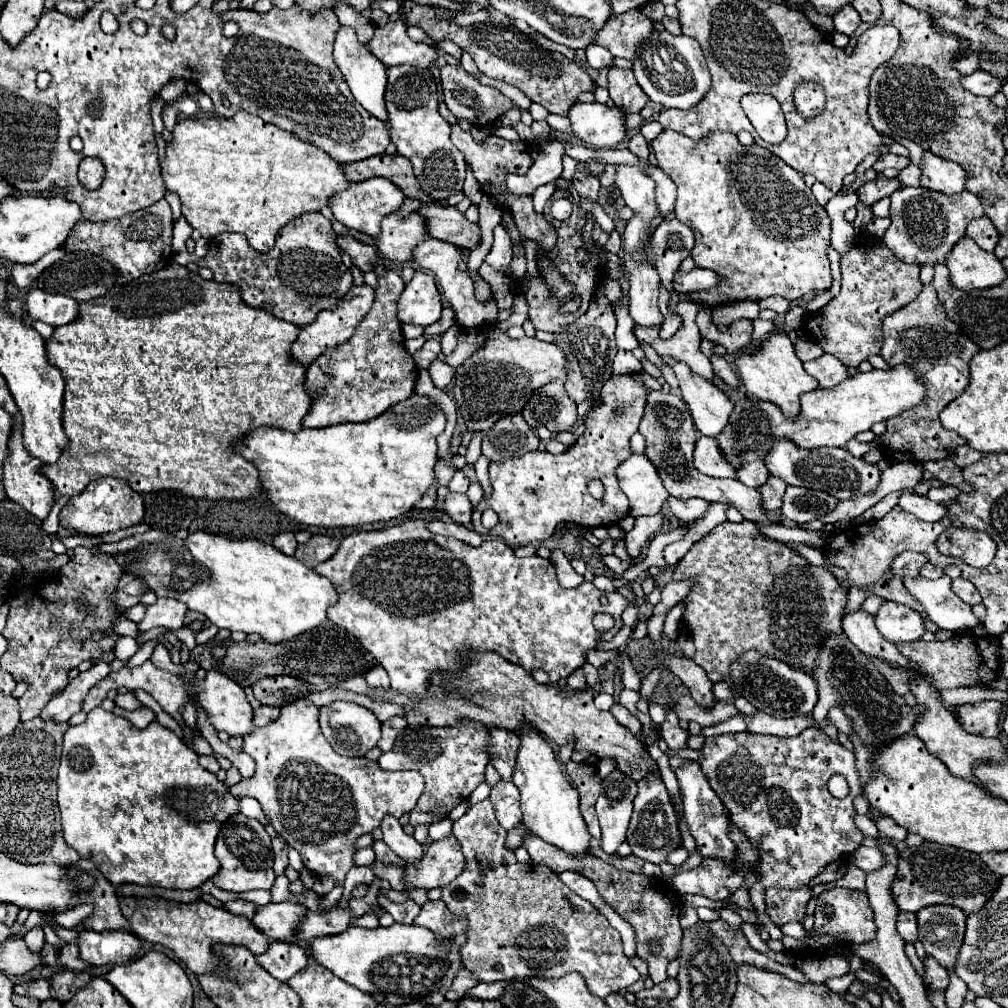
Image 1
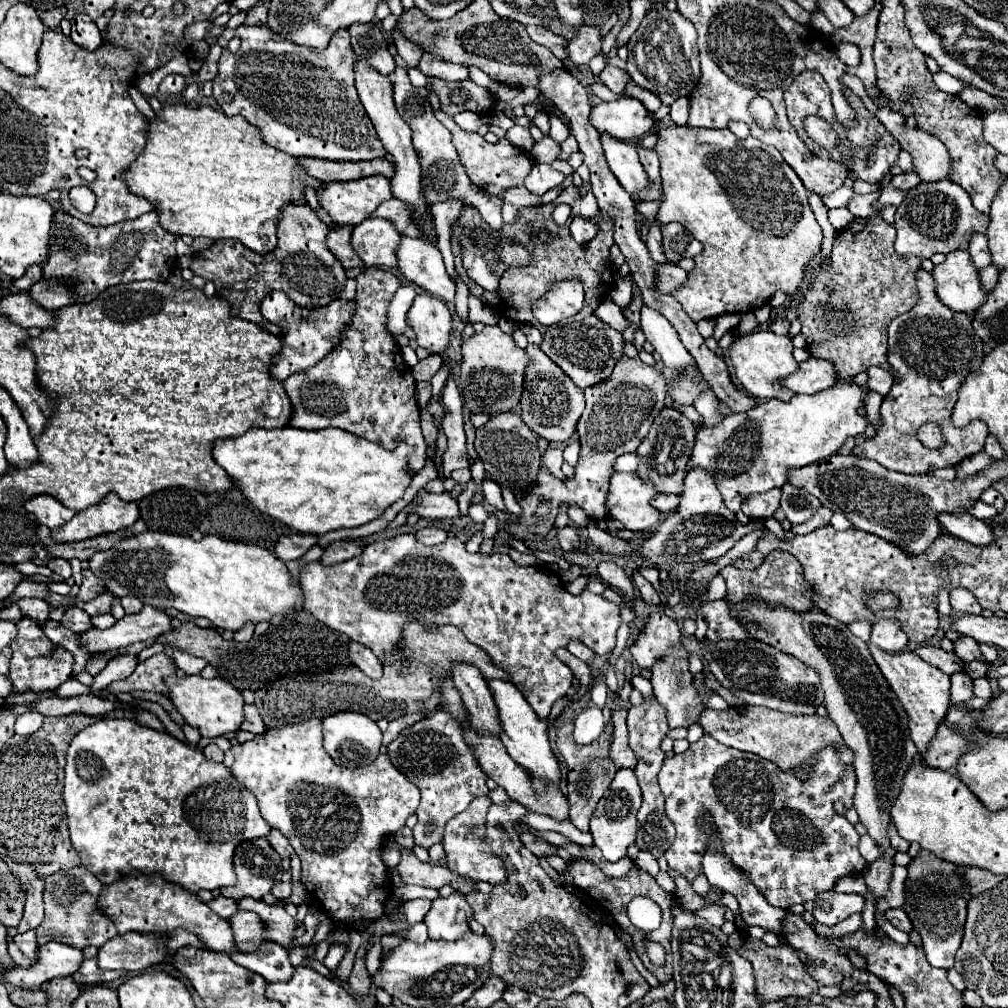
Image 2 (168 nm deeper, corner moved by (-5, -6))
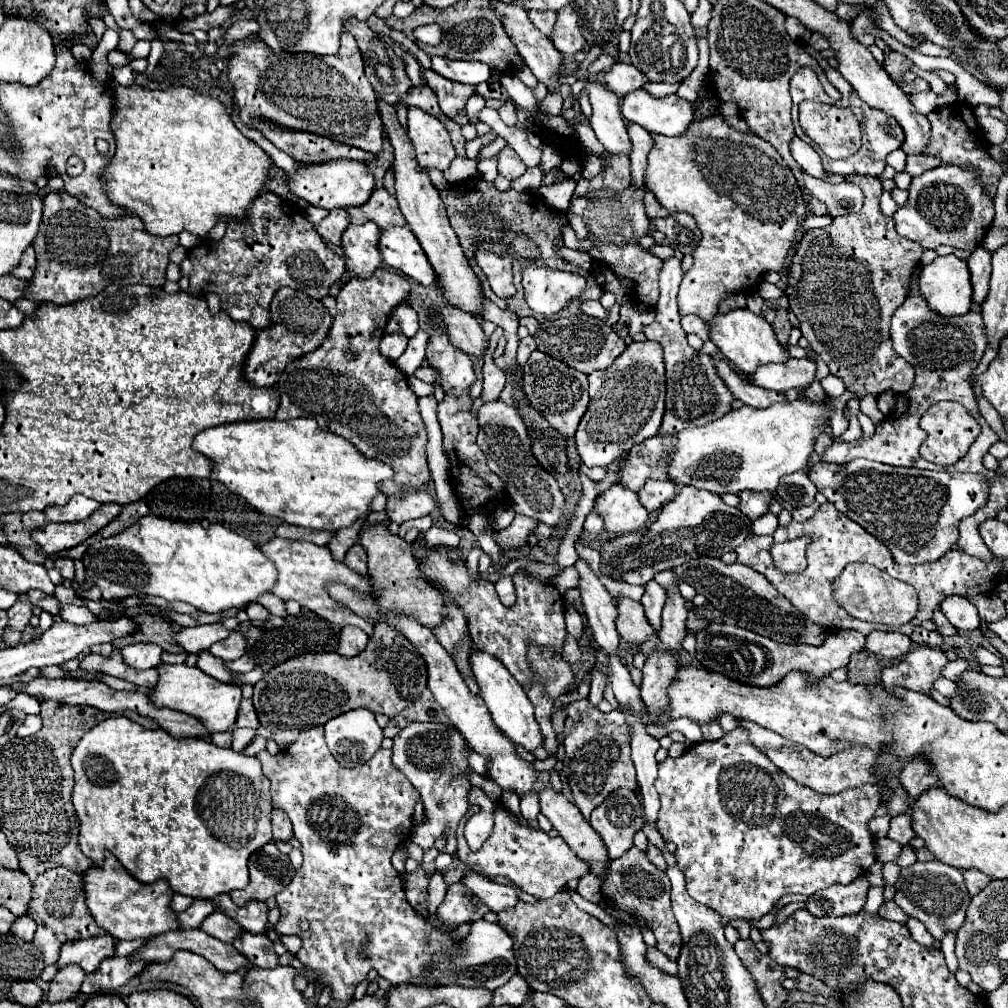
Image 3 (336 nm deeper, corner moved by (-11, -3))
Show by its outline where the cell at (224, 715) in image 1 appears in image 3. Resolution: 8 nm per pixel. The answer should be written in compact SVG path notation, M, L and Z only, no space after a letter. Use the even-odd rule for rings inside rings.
M158 664L156 670L158 670L158 682L154 690L148 694L152 704L156 704L156 708L160 706L160 708L170 708L196 716L210 732L222 732L234 726L238 706L242 700L240 686L218 682L212 676L204 674L200 668L186 666L186 664Z

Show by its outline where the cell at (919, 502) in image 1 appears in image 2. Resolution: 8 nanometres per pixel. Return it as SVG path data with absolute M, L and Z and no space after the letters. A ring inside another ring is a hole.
M970 513L938 515L938 523L942 525L942 529L946 533L960 537L960 539L972 543L972 545L988 545L994 539L992 529L984 521L972 517Z

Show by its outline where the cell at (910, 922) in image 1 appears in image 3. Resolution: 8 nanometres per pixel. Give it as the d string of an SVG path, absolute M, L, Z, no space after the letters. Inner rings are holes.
M884 900L884 904L880 906L880 910L878 910L878 914L880 916L884 916L884 918L888 918L888 920L894 920L894 922L900 922L900 924L904 924L906 922L906 914L896 906L896 902L894 900Z

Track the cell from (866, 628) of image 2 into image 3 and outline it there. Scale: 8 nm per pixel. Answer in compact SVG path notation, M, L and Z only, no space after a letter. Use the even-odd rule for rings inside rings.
M712 622L708 628L696 634L696 660L704 668L720 672L732 680L750 686L770 686L780 682L784 674L788 674L790 670L808 672L810 676L822 678L832 670L846 666L850 656L864 648L864 642L866 636L856 630L838 630L836 634L830 634L830 638L826 638L826 642L820 646L806 646L806 644L798 646L798 644L784 644L784 642L764 638L740 626Z

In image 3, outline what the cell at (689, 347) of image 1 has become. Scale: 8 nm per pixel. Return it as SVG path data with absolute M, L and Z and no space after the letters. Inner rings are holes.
M586 300L586 302L582 302L580 304L580 310L584 312L584 314L588 314L588 316L596 316L596 318L606 318L606 314L608 314L608 310L606 308L602 308L602 304L598 302L598 300Z

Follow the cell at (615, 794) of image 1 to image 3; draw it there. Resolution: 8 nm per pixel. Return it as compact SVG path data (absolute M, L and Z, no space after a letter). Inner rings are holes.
M616 790L592 812L592 828L602 836L612 860L626 854L634 844L632 836L642 828L642 804L634 790Z

